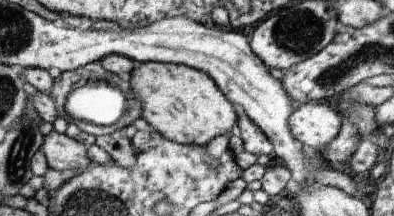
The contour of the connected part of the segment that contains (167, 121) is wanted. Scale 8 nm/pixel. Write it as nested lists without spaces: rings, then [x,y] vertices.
[[[141,62],[124,80],[130,97],[141,103],[141,117],[169,140],[205,146],[215,137],[237,132],[234,103],[202,70],[184,64]]]

